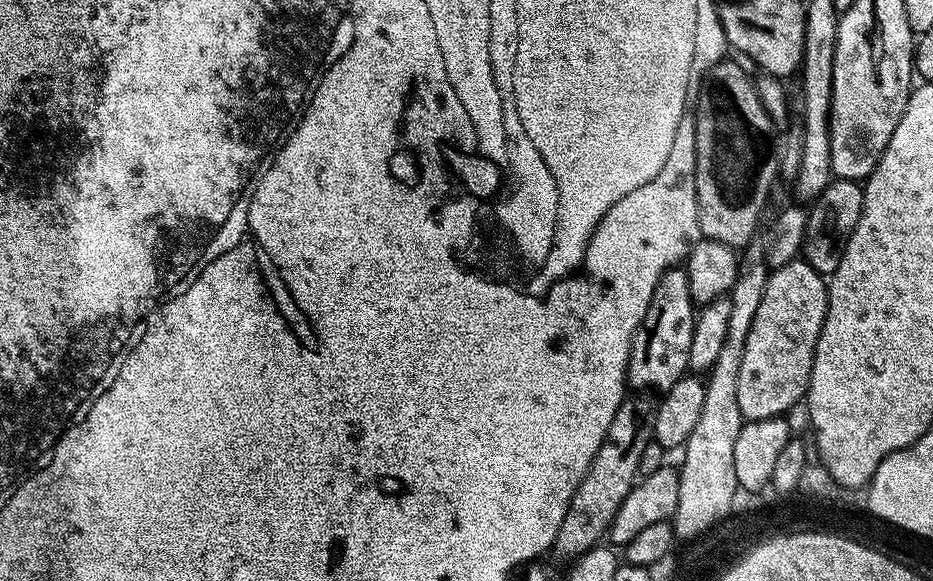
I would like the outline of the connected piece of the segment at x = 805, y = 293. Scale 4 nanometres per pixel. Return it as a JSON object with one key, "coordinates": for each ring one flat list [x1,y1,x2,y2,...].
{"coordinates":[[804,259,792,260,769,275,766,294,762,294,754,326,750,326,750,338,746,338,742,370,738,370,738,406,745,421,784,416,787,408,805,399,816,343,827,313,825,277,819,276]]}

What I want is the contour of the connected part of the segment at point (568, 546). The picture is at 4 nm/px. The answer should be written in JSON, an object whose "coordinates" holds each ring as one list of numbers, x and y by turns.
{"coordinates":[[625,399,620,409,613,412,610,430,606,430,606,438,598,454,594,454,594,462,590,462,578,490,574,490,574,498,570,498,562,526,558,526,554,545,558,559,571,562,605,539,608,527,614,522,614,514,618,514,618,506,622,506,626,494,630,494,638,479,639,459,647,444,654,440,653,426,653,409,647,408,640,400]]}

